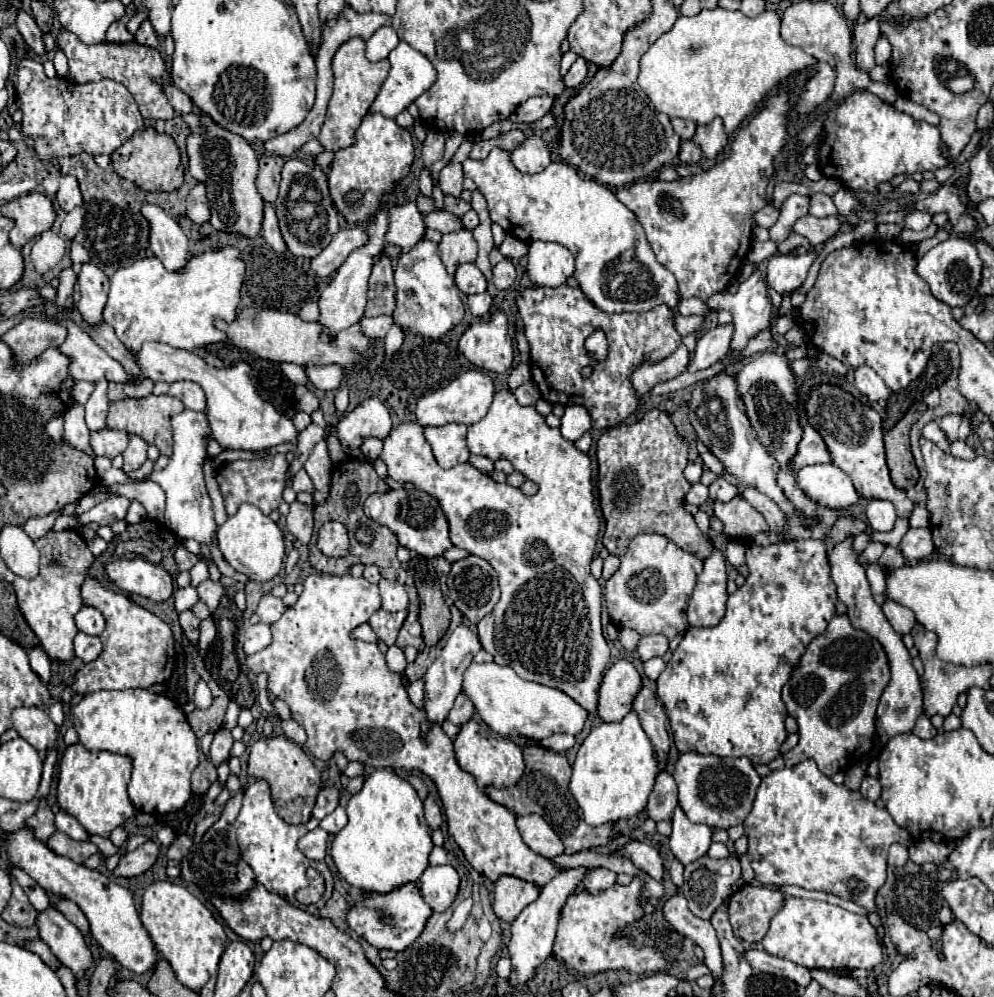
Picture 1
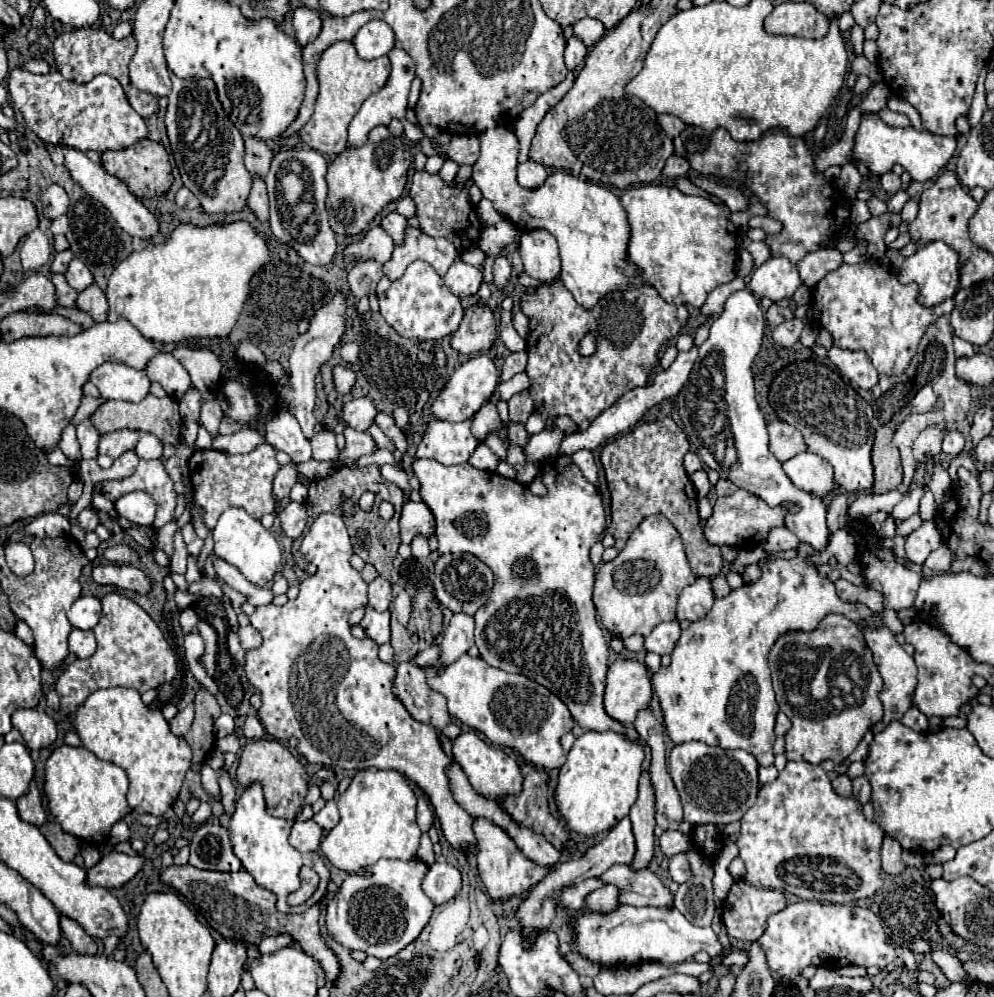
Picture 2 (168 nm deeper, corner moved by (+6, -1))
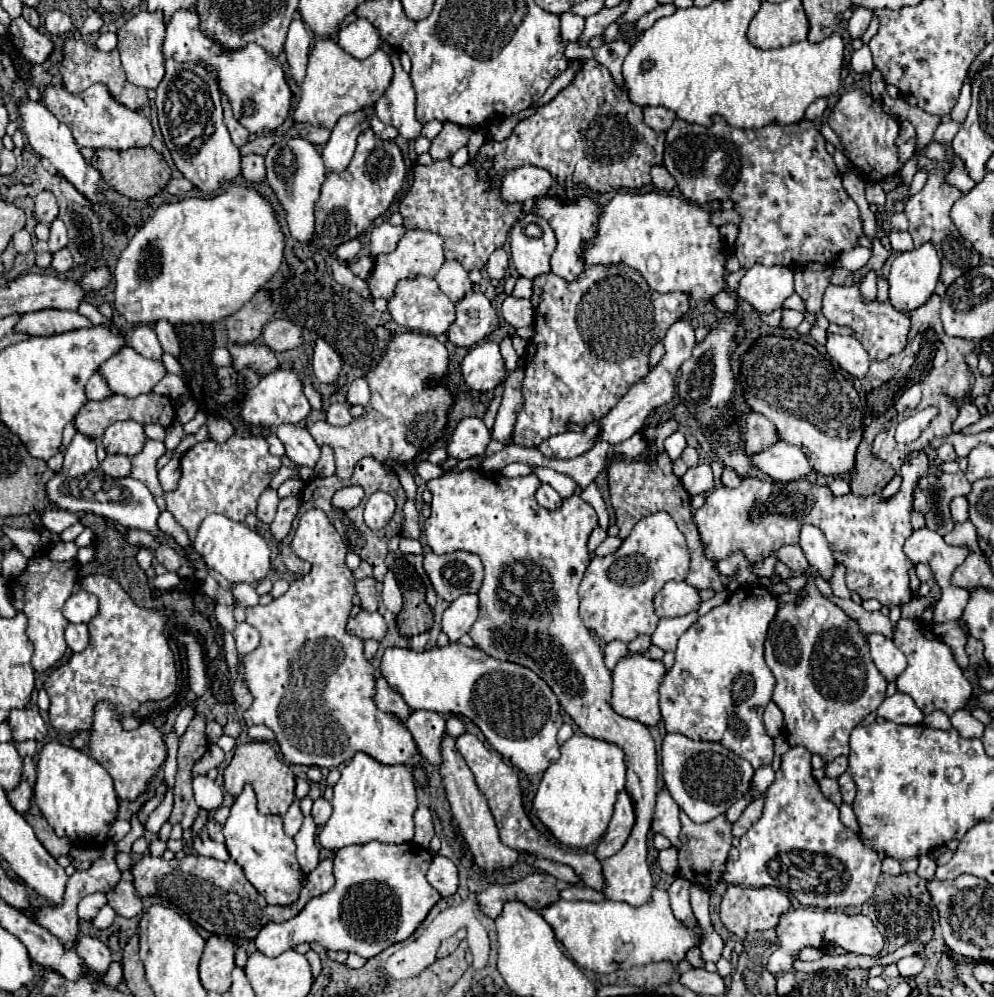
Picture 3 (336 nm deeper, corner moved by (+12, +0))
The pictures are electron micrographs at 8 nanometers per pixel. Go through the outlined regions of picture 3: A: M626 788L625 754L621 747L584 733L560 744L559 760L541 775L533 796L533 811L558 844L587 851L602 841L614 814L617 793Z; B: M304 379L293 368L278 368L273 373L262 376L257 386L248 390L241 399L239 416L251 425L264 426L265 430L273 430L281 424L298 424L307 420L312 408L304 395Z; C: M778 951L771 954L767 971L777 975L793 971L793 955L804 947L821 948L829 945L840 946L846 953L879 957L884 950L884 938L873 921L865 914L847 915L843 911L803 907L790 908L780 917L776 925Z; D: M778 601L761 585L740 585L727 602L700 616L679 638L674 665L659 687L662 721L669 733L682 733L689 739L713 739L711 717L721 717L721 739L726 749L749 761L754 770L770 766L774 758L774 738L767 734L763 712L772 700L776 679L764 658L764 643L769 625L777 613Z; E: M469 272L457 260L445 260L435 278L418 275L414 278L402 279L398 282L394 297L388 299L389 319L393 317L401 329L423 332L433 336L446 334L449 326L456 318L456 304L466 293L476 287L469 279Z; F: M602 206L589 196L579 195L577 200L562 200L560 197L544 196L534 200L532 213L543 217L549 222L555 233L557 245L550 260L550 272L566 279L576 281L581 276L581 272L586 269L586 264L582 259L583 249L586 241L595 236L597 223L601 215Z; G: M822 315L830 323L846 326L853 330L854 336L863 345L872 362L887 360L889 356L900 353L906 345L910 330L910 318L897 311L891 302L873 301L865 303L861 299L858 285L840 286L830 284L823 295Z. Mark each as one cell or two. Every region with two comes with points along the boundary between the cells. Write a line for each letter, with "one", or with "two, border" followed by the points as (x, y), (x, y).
A: one
B: one
C: one
D: one
E: two, border (435, 278), (434, 280), (438, 288), (455, 304)
F: one
G: one

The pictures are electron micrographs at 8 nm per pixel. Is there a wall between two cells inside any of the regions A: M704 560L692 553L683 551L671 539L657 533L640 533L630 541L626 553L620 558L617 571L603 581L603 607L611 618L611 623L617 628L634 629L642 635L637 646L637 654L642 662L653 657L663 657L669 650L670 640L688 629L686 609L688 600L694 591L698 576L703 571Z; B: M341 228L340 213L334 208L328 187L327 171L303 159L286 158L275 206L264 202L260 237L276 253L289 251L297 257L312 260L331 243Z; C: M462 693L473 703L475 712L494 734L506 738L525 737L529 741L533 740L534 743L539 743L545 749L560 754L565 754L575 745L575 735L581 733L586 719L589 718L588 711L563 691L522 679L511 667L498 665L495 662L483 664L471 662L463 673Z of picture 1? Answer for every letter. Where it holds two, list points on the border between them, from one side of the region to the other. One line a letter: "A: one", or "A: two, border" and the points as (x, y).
A: two, border (642, 636), (651, 633), (662, 633), (669, 640)
B: two, border (274, 206), (278, 229), (288, 249)
C: two, border (574, 735), (572, 733), (558, 732), (547, 736), (539, 743)

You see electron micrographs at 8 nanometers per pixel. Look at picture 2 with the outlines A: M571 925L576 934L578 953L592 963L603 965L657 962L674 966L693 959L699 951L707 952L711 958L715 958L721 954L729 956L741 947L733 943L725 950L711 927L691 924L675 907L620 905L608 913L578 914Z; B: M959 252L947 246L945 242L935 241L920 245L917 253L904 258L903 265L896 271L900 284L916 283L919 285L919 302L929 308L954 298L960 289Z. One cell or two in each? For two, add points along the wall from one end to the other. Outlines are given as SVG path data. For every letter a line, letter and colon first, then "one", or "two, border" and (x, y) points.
A: one
B: one

